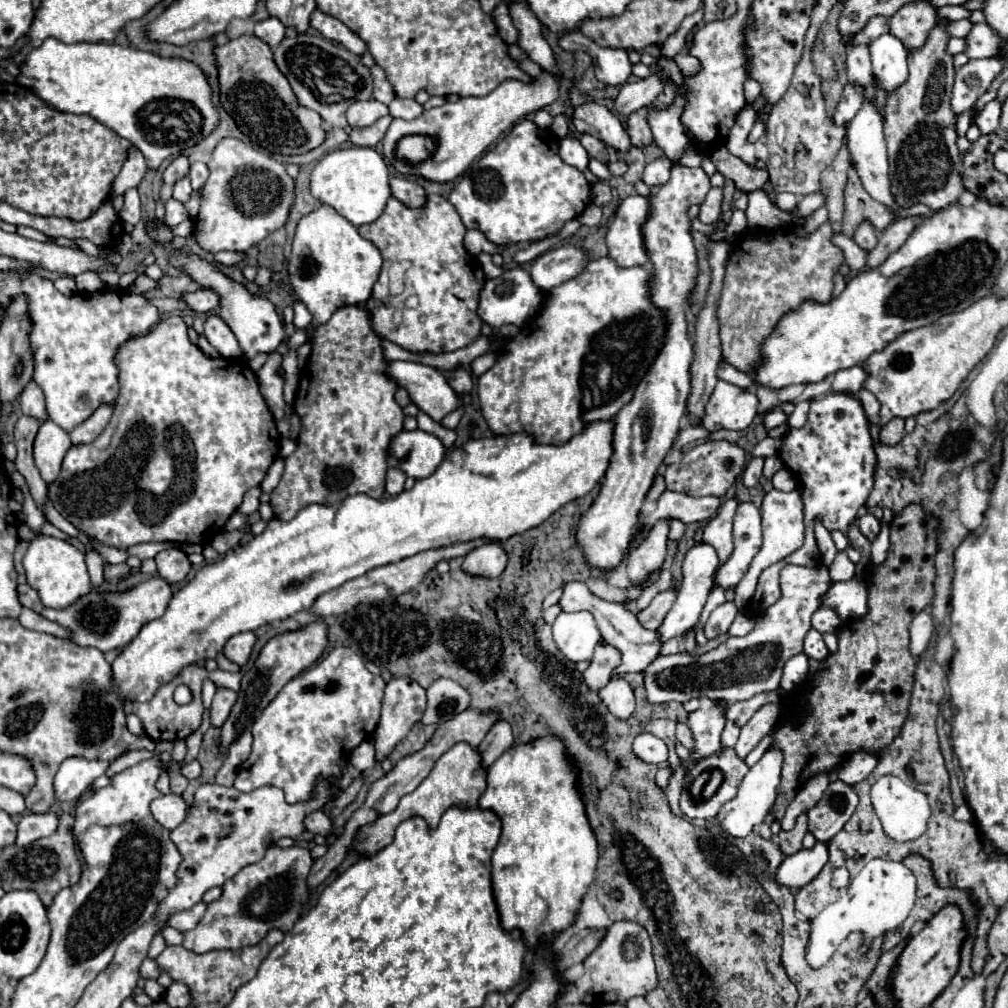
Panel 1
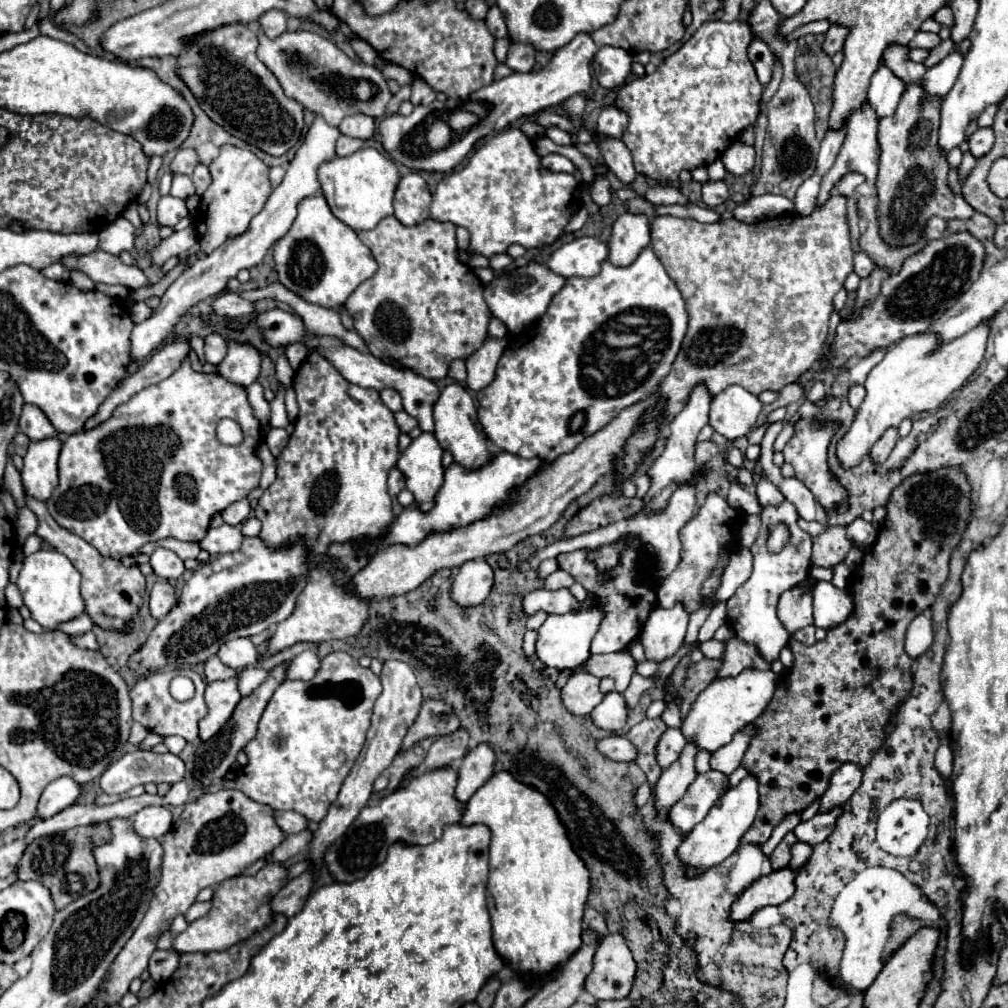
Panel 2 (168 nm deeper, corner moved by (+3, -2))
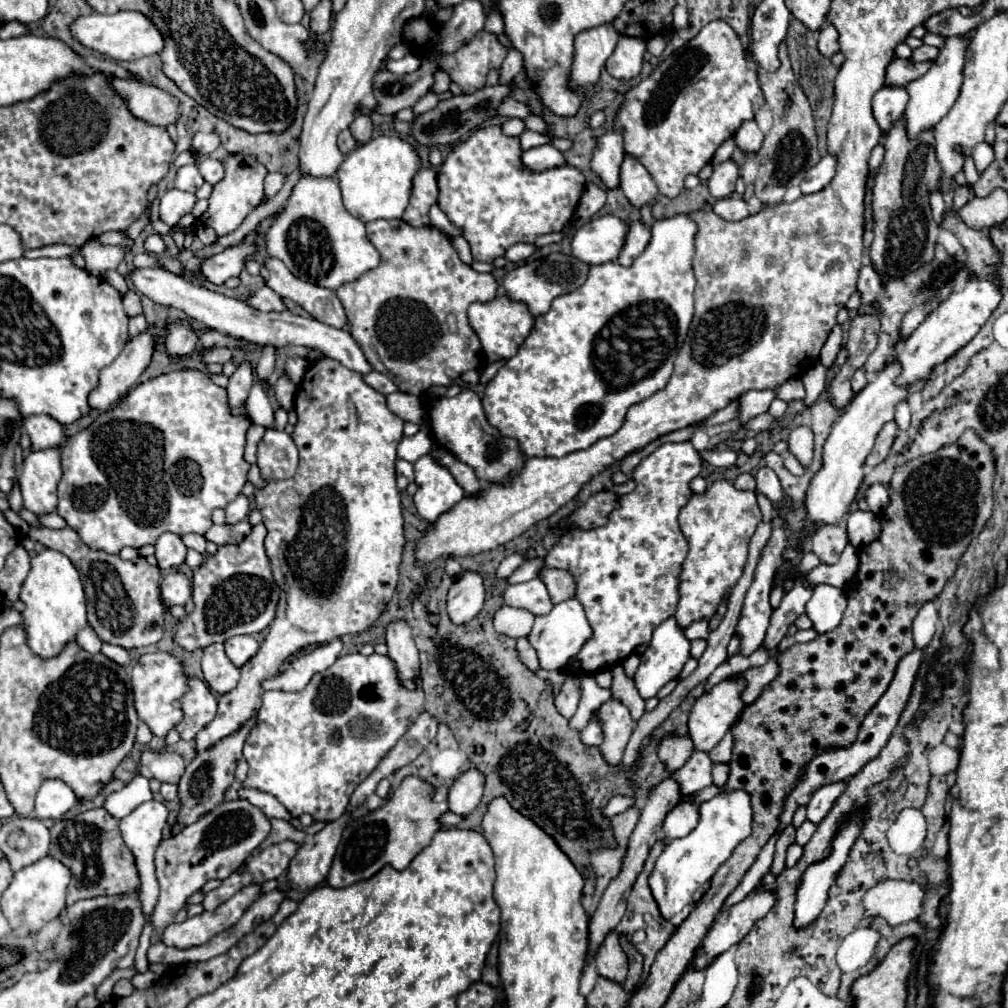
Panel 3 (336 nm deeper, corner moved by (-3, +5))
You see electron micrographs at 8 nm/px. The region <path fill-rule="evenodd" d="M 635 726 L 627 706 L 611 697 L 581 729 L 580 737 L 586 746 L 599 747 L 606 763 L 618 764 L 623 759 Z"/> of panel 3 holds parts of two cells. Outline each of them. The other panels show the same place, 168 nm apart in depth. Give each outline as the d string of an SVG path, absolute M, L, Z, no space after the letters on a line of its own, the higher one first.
M611 697L599 707L595 716L599 717L604 734L603 744L598 746L601 755L608 764L620 763L636 726L631 713L623 702Z
M594 716L590 719L589 724L581 729L580 737L582 743L589 747L598 747L603 744L604 734L602 733L599 717Z

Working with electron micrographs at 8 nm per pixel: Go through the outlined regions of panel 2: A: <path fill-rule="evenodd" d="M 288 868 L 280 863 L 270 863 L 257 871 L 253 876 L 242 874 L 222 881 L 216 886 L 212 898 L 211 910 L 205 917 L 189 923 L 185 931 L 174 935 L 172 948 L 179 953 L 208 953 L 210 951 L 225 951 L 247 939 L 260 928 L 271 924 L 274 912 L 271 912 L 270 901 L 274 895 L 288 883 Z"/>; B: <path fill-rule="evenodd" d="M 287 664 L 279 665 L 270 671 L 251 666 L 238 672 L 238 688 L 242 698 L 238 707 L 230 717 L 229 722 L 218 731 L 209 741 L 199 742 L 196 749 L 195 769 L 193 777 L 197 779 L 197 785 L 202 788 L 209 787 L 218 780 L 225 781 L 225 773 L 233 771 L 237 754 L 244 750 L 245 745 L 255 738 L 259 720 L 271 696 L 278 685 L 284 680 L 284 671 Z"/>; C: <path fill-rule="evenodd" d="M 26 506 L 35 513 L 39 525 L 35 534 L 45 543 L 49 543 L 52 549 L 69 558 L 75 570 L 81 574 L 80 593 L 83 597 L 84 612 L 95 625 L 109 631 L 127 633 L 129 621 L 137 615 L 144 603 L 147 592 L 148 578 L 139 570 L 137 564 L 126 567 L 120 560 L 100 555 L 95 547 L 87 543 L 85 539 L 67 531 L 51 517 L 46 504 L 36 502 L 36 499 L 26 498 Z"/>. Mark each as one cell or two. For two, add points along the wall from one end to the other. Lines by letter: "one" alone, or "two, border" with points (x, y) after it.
A: one
B: two, border (270, 671), (268, 677), (258, 687), (250, 694), (242, 696)
C: one

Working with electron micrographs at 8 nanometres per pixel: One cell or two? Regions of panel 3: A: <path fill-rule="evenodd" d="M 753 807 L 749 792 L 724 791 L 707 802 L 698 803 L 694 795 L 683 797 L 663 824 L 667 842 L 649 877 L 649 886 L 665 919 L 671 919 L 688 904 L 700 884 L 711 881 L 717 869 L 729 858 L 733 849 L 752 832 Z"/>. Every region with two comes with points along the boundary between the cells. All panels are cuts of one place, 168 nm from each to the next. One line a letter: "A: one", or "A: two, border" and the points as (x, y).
A: two, border (700, 803), (698, 805), (698, 820), (694, 827), (685, 835), (667, 842)

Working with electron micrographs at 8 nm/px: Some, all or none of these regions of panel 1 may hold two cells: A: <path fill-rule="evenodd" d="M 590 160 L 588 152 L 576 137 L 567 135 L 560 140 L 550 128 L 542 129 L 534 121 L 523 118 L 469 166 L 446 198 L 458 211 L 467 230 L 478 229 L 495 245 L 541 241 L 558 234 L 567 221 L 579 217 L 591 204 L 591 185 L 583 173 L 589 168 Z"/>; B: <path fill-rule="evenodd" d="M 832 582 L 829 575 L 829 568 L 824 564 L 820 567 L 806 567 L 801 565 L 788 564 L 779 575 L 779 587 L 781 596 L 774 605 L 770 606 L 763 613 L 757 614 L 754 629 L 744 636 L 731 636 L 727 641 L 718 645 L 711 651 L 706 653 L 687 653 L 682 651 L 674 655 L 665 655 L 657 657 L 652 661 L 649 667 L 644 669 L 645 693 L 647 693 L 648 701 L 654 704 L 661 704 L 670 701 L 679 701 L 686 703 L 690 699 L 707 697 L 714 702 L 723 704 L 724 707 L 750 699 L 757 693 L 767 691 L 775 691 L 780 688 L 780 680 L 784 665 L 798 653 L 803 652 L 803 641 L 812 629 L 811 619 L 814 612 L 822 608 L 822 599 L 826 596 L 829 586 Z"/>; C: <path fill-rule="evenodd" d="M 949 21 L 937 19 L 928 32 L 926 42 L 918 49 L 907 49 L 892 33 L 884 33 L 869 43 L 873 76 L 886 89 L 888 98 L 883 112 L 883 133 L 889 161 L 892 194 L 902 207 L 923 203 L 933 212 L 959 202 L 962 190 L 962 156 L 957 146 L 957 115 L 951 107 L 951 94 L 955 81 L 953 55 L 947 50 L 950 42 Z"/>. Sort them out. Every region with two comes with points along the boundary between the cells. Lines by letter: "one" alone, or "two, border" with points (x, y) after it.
A: two, border (560, 140), (559, 156), (571, 166), (582, 171)
B: one
C: two, border (909, 49), (906, 55), (907, 77), (888, 94)

